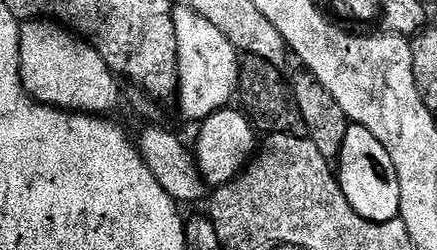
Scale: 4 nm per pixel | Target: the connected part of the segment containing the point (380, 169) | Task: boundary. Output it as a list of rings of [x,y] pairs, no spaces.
[[[348,124],[345,143],[342,144],[342,153],[337,162],[337,176],[343,194],[362,218],[377,223],[391,222],[398,218],[401,191],[396,167],[385,147],[367,128]]]

